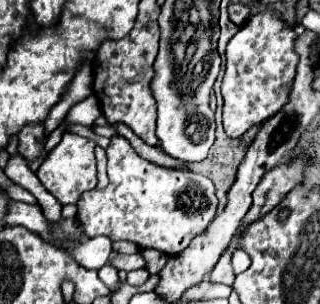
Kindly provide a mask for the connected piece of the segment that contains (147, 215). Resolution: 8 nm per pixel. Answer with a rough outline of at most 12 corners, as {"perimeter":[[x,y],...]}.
{"perimeter":[[107,146],[109,186],[83,192],[89,238],[175,256],[215,216],[213,182]]}

